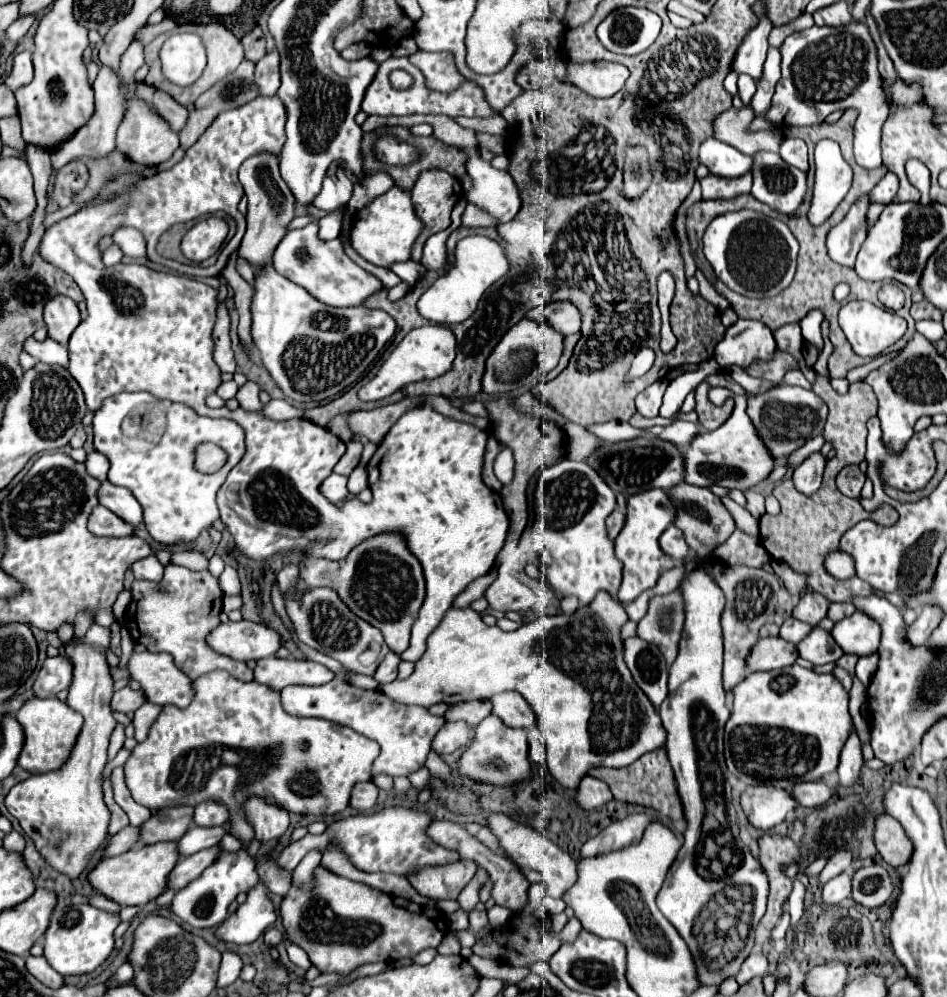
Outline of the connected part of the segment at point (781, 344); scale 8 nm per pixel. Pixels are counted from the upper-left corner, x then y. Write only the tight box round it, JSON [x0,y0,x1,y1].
[773,324,803,358]

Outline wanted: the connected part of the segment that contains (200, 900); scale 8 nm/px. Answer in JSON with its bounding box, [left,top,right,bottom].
[173,850,257,928]

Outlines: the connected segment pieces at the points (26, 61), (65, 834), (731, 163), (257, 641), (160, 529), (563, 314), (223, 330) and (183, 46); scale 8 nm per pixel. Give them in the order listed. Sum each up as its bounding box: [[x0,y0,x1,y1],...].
[[5,52,33,92],[5,624,117,880],[699,138,753,178],[207,620,281,660],[93,392,245,546],[541,300,581,350],[213,302,235,372],[160,34,207,87]]

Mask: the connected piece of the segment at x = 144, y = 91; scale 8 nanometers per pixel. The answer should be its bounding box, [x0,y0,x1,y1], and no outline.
[137,84,189,132]

